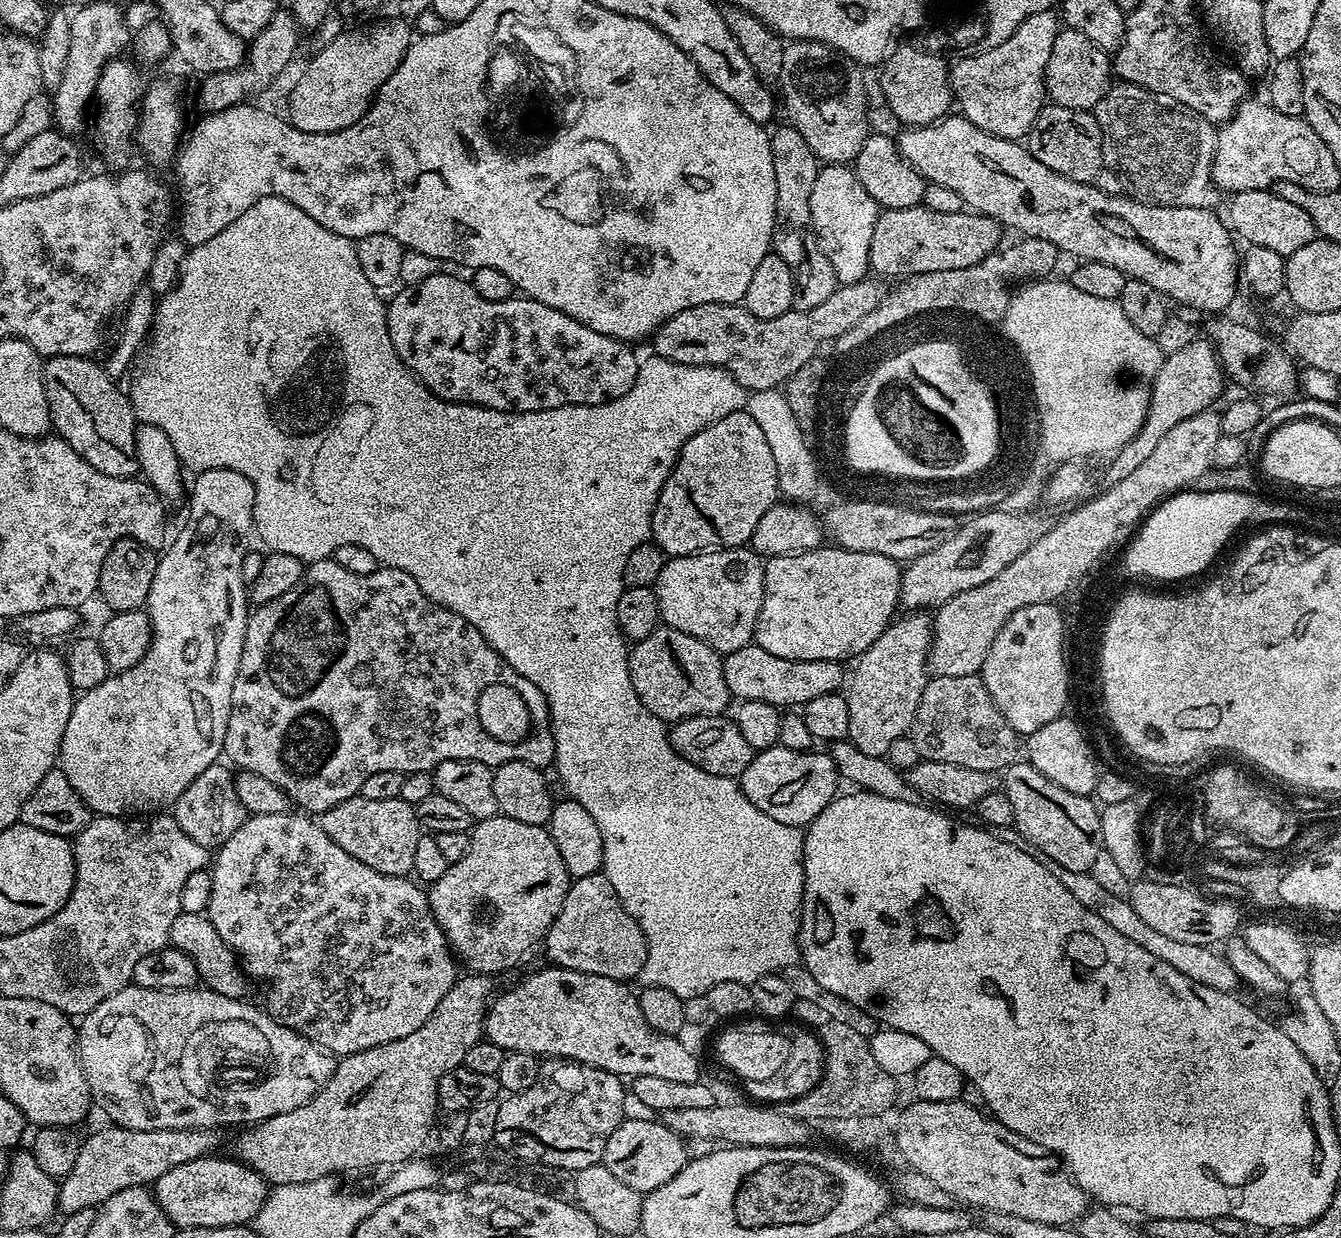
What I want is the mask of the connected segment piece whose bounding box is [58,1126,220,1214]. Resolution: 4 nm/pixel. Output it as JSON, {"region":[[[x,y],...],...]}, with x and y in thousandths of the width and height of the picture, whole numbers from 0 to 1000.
{"region":[[[80,910],[69,918],[63,918],[55,945],[44,954],[43,976],[50,981],[55,977],[72,977],[82,964],[88,961],[97,961],[116,957],[124,945],[136,942],[136,939],[145,939],[151,934],[157,934],[164,924],[163,910],[139,911],[139,913],[97,913],[89,910]]]}

